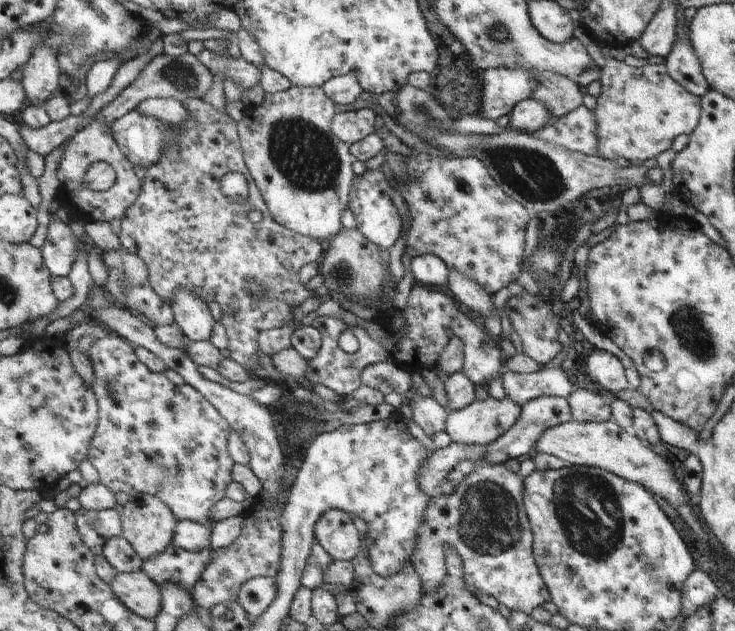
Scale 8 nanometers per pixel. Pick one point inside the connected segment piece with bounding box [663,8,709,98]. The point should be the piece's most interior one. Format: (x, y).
(681, 64)

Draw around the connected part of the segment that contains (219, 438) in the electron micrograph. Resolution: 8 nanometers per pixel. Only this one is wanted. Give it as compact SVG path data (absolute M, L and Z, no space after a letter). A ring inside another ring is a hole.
M109 334L103 340L95 340L87 354L97 370L93 390L101 408L101 422L93 438L89 462L99 470L101 482L113 492L125 492L131 498L135 494L151 494L161 498L179 522L193 520L213 528L215 524L211 524L209 512L219 500L227 498L225 488L233 482L231 470L235 466L235 458L229 452L233 426L229 420L195 386L175 386L167 376L153 372L145 362L141 362L135 346L119 334Z

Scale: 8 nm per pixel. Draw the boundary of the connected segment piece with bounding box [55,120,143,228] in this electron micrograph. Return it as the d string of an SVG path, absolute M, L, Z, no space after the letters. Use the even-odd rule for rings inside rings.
M97 120L89 128L81 130L67 146L59 162L59 188L57 188L55 200L61 204L61 208L67 210L69 220L77 224L77 228L91 224L91 222L109 222L115 218L123 220L125 214L129 214L129 208L135 206L137 198L141 198L141 192L143 192L143 184L137 178L137 174L133 174L133 166L135 164L121 150L115 138L113 126ZM97 162L109 162L117 170L117 186L109 192L97 192L97 190L87 188L87 182L85 182L87 172Z

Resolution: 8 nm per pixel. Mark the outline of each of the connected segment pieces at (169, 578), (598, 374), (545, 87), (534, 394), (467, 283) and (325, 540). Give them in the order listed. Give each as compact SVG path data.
M169 546L169 550L143 564L143 570L159 584L175 582L187 590L195 590L201 574L213 562L213 548L203 552L187 552L181 546Z
M591 350L585 354L587 374L593 382L601 386L601 390L617 392L617 390L629 390L631 384L627 382L625 370L617 356L613 356L607 350Z
M535 72L537 88L531 94L531 100L543 100L549 112L557 118L567 120L567 114L581 108L581 92L575 80L553 72Z
M541 366L541 370L533 374L515 374L505 370L501 382L505 388L505 398L517 406L523 406L539 396L567 398L575 390L565 376L565 368L561 370L557 366Z
M451 270L447 286L459 302L463 302L473 312L479 312L483 318L487 316L489 308L493 308L493 298L485 292L485 286L481 286L461 270Z
M327 510L317 522L315 542L319 542L335 560L353 562L361 550L361 532L353 526L353 516L343 510Z

